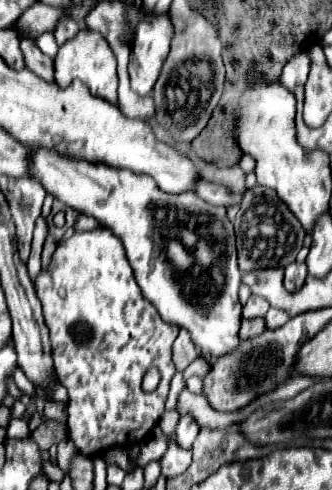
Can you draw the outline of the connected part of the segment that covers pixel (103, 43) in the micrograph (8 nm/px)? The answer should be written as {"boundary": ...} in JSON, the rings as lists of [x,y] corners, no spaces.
{"boundary":[[[81,28],[75,38],[67,40],[55,58],[55,82],[59,86],[67,86],[73,80],[83,80],[91,94],[105,98],[111,104],[117,104],[117,60],[115,54],[109,46],[109,42],[101,36],[101,32],[91,30],[91,28]]]}

